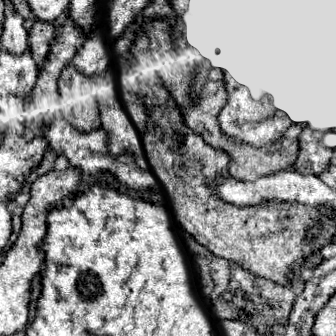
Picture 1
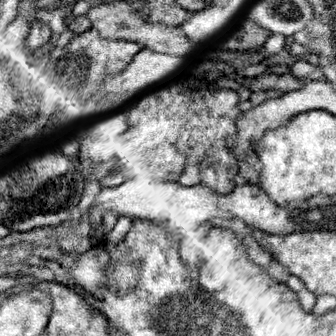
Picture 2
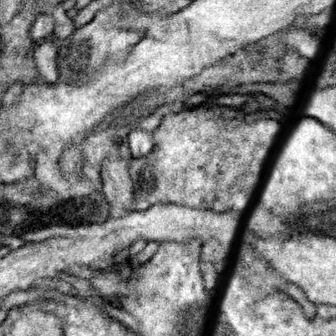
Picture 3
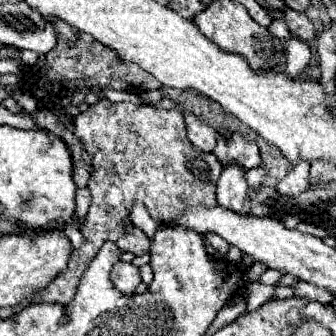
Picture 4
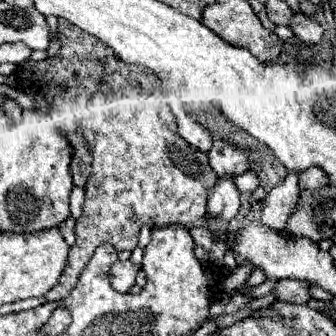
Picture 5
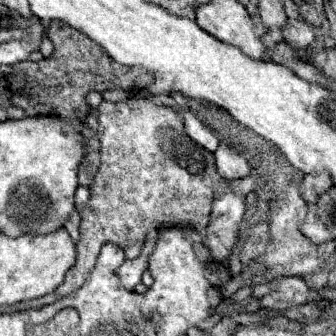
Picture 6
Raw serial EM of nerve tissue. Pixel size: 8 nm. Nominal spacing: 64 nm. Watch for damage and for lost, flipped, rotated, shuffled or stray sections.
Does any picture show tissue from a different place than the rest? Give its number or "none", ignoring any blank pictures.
1

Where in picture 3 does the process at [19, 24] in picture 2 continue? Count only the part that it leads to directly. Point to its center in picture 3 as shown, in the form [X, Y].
[17, 32]

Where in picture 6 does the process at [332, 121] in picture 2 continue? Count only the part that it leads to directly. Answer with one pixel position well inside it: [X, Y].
[22, 180]

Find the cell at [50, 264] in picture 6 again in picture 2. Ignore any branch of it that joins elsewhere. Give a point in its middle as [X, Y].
[328, 264]

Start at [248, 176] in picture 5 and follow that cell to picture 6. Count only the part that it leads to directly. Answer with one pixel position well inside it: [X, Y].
[244, 186]

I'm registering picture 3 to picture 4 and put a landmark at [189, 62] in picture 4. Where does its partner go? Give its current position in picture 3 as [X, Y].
[154, 65]

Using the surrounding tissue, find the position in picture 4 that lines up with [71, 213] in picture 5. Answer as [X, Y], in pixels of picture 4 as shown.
[77, 212]

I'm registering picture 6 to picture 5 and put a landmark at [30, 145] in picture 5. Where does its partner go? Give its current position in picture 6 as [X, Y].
[36, 146]

